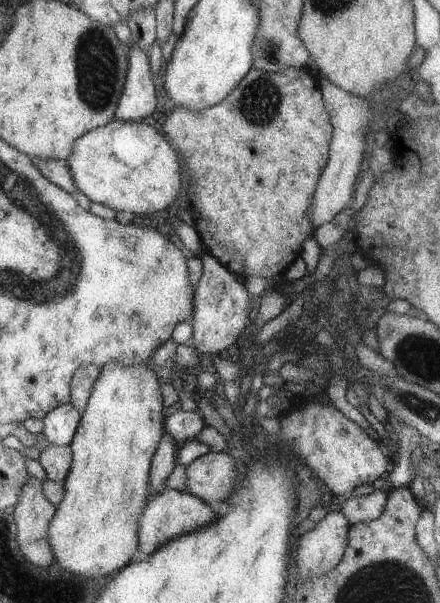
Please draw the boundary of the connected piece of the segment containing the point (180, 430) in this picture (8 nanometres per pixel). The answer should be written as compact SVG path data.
M179 408L164 417L164 424L177 449L188 439L199 436L205 428L205 423L197 411L184 412Z

